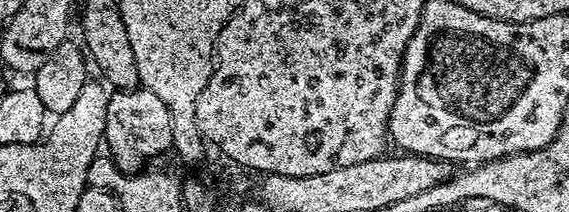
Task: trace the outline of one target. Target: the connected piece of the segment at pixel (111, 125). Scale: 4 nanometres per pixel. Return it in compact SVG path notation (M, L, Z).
M145 88L119 90L110 94L108 116L106 117L105 145L110 145L109 157L127 175L136 175L143 169L145 162L170 154L172 150L172 120L164 100L156 92Z

